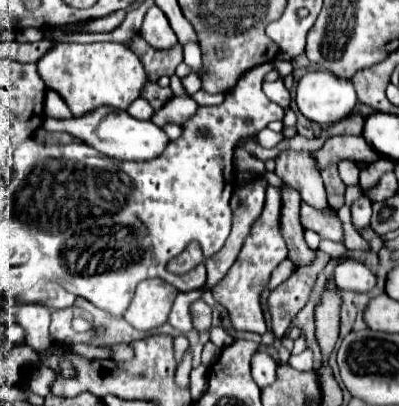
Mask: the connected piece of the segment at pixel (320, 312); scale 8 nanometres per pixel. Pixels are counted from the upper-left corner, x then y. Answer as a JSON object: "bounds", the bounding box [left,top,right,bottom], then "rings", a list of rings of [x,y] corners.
{"bounds":[316,282,340,356],"rings":[[[334,282],[328,284],[328,290],[322,294],[322,302],[316,308],[316,338],[324,356],[328,356],[338,340],[340,324],[340,296],[334,290]]]}

